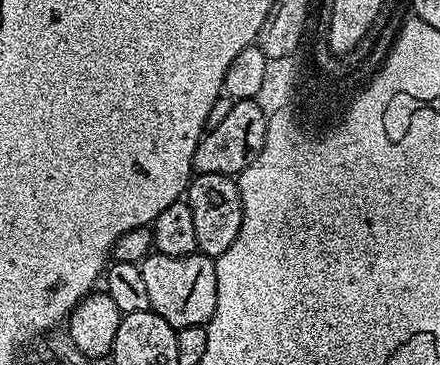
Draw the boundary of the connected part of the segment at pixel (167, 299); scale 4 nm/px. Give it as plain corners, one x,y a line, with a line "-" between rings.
151,253
140,264
148,289
150,310
173,327
201,327
210,322
216,309
216,265
208,256
195,253
168,257

